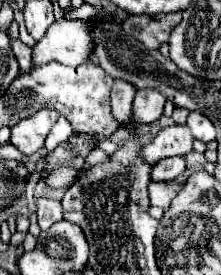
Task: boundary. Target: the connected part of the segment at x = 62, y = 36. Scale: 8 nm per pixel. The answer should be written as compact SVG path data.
M54 22L42 40L32 48L32 66L42 66L52 60L76 66L92 54L92 36L88 36L88 24L76 22Z

